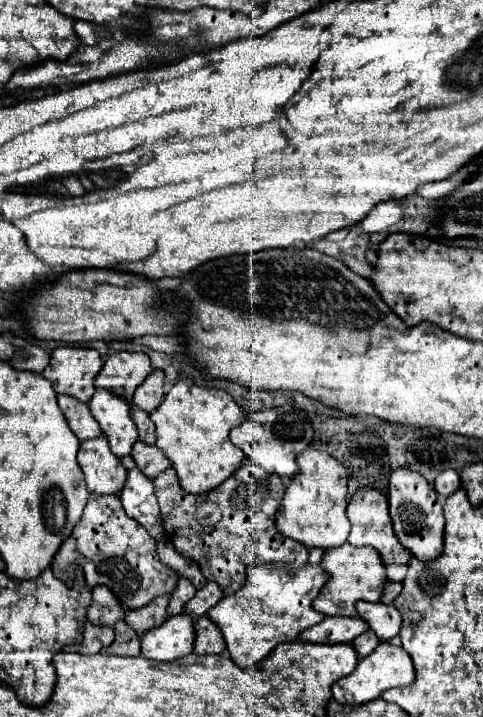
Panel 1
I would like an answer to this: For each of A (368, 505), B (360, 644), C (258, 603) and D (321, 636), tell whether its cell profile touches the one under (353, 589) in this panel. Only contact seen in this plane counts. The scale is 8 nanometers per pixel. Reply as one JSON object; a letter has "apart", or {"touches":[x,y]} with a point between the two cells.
{"A":{"touches":[378,554]},"B":"apart","C":{"touches":[320,591]},"D":{"touches":[341,616]}}

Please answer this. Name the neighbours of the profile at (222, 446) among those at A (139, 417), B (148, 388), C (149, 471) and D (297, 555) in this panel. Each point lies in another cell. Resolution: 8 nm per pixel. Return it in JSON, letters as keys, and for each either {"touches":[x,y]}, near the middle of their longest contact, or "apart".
{"A":{"touches":[154,428]},"B":{"touches":[161,402]},"C":{"touches":[163,455]},"D":{"touches":[205,492]}}

